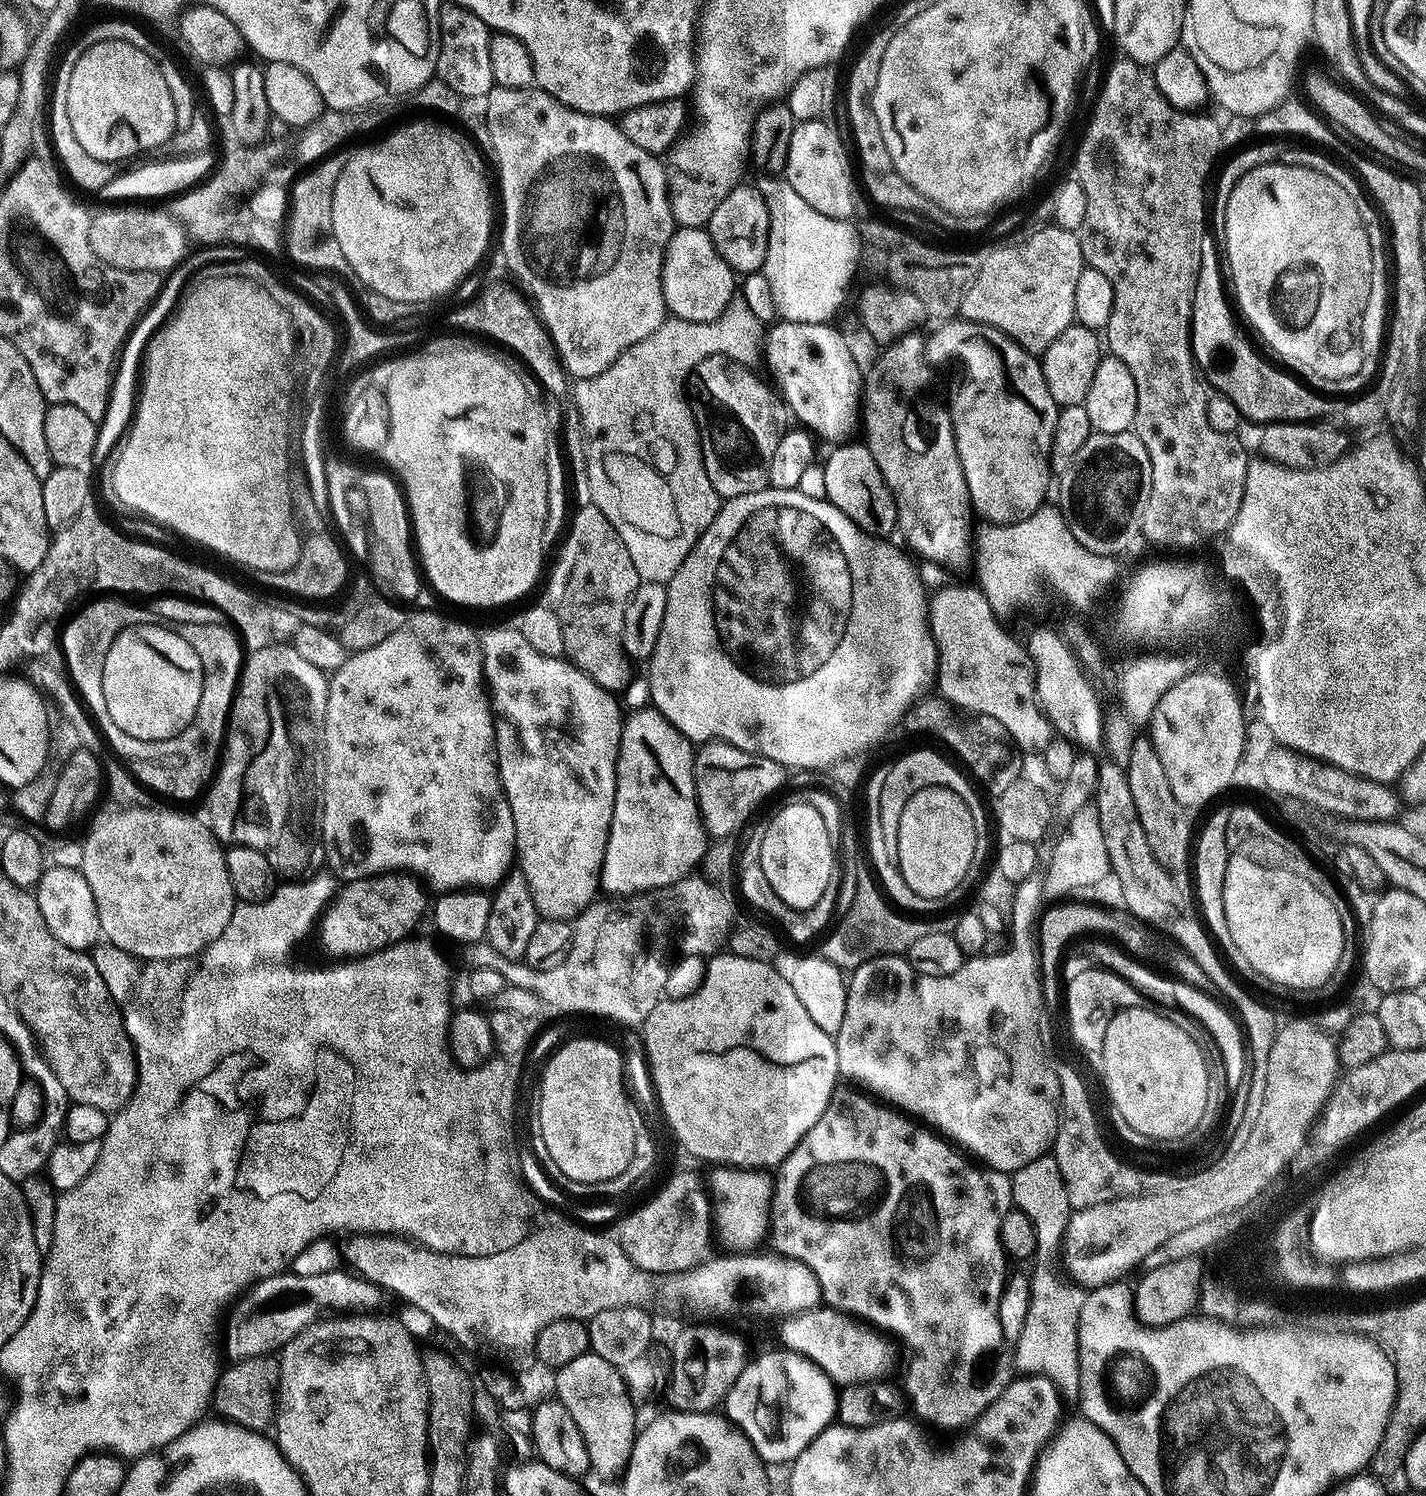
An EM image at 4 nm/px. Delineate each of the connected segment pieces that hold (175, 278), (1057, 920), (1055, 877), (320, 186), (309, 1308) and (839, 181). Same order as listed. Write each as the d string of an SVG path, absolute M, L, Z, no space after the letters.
M202 247L191 254L185 255L184 259L167 273L166 279L163 281L162 287L148 311L136 321L134 329L135 334L129 335L123 349L122 355L118 360L119 375L112 382L112 396L108 399L108 409L103 420L100 421L96 430L96 441L94 442L93 461L100 462L113 455L117 451L118 445L123 441L134 415L134 405L138 400L138 369L142 364L142 357L148 347L149 337L152 333L165 323L171 317L174 309L177 307L178 301L181 299L181 291L185 285L185 281L192 275L195 270L204 268L210 264L220 264L220 252L205 252Z
M1056 902L1045 907L1038 916L1038 971L1040 973L1040 995L1048 998L1056 991L1061 991L1060 959L1064 956L1064 947L1079 941L1081 938L1103 938L1111 941L1117 947L1125 950L1128 955L1140 961L1141 964L1151 966L1169 977L1175 978L1181 985L1193 987L1202 994L1219 997L1220 991L1209 976L1186 954L1182 945L1176 943L1171 935L1155 932L1145 921L1140 920L1133 912L1123 907L1103 908L1100 904L1068 904L1070 902Z
M1095 804L1084 805L1077 813L1067 817L1066 830L1055 844L1046 872L1041 877L1042 896L1045 901L1065 899L1072 892L1090 888L1100 883L1111 873L1109 854L1106 853L1105 835L1102 834L1099 808Z
M333 154L316 161L307 170L301 171L300 175L290 185L290 203L286 217L286 252L296 264L301 264L301 269L311 270L324 269L328 272L338 272L338 269L347 269L346 254L342 254L342 246L334 238L334 186L338 186L338 174L342 174L345 157Z
M341 1270L314 1277L281 1274L252 1285L235 1305L236 1313L226 1320L228 1352L233 1361L266 1356L289 1344L307 1324L312 1324L329 1305L334 1310L372 1310L382 1296L381 1289L359 1274Z
M827 119L801 120L796 125L794 134L790 134L790 154L786 154L786 166L782 173L783 179L794 186L795 192L802 197L802 202L814 206L818 214L826 214L826 218L852 220L852 211L856 208L856 192L852 189L852 164L850 152L844 149L844 140L827 124Z

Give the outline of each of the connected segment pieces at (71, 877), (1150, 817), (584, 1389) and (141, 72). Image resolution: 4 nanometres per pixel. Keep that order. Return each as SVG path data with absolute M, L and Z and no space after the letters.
M57 864L45 867L41 871L39 882L34 885L34 895L38 902L38 910L42 910L42 918L46 918L46 926L50 926L50 934L54 934L54 938L58 938L62 946L70 946L82 952L91 949L92 945L101 939L98 906L94 906L94 894L90 894L90 886L80 869Z
M1147 735L1136 737L1130 752L1130 762L1126 765L1126 775L1130 786L1130 795L1134 797L1134 810L1138 810L1138 822L1142 822L1142 831L1146 833L1146 842L1150 842L1150 850L1159 864L1173 878L1187 873L1190 868L1190 857L1194 847L1194 827L1189 809L1174 798L1174 790L1170 790L1170 782L1166 782L1166 772L1162 770L1162 760L1154 750Z
M589 1350L574 1358L574 1362L566 1362L566 1366L558 1369L556 1378L555 1399L566 1406L570 1418L578 1422L578 1430L586 1442L586 1454L590 1454L591 1471L597 1472L604 1480L623 1477L636 1441L638 1408L633 1403L621 1369Z
M102 41L82 54L70 77L66 110L70 110L70 126L74 126L78 143L85 147L90 158L99 160L121 162L151 148L163 149L176 131L174 104L162 70L147 53L126 41Z

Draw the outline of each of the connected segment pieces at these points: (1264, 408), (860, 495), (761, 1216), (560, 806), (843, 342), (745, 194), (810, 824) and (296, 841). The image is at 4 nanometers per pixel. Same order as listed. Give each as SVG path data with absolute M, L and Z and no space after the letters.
M1211 242L1200 245L1200 273L1196 275L1196 285L1192 295L1190 329L1192 358L1196 362L1197 369L1202 373L1203 379L1211 387L1213 384L1216 387L1213 389L1219 395L1230 398L1230 402L1238 406L1241 417L1245 421L1253 420L1256 426L1320 422L1335 415L1342 407L1341 401L1331 400L1328 396L1319 396L1318 393L1311 392L1307 388L1309 385L1303 379L1297 378L1283 367L1271 368L1252 349L1251 342L1236 329L1237 317L1234 315L1229 293L1228 296L1224 293L1226 280L1225 277L1224 280L1220 277L1222 256L1218 248L1217 252Z
M863 442L843 443L836 446L823 461L826 474L826 499L850 522L854 522L862 531L871 536L881 538L891 537L891 532L897 531L896 503L886 486L886 478L882 478L882 470L878 470L878 462L874 462L874 454L870 454L867 444Z
M716 1166L712 1168L710 1212L714 1217L714 1236L732 1254L748 1254L759 1246L770 1232L774 1180L767 1171L755 1168Z
M514 626L508 628L492 628L480 636L480 649L483 658L483 678L490 693L490 707L496 722L496 765L500 767L500 781L504 787L506 798L510 802L510 810L514 814L514 830L516 831L516 855L518 870L526 878L526 886L530 886L530 898L534 898L537 913L545 920L575 921L580 913L587 910L588 905L597 899L600 887L600 871L606 858L606 842L612 825L614 814L614 794L616 793L616 759L620 753L620 739L624 729L625 717L620 716L620 704L613 693L598 686L582 670L572 665L571 660L559 656L538 654L526 638Z
M780 320L767 329L768 337L764 340L764 356L768 359L768 368L776 379L775 387L782 397L787 411L801 420L803 427L813 437L821 436L824 440L844 442L852 431L857 431L858 421L862 416L862 368L856 365L856 356L848 345L848 340L832 328L831 323L811 324L810 322L790 322Z
M748 182L737 184L734 190L730 190L730 194L726 194L726 198L722 198L718 210L710 214L710 222L706 226L718 254L737 274L758 272L763 269L769 230L770 218L766 202L759 187L752 185L751 188Z
M809 802L788 804L777 810L772 821L767 821L760 850L762 871L786 906L812 907L825 891L830 866L834 863L832 852L834 846L827 837L826 825L818 810Z
M291 643L275 644L251 653L243 661L226 729L226 747L218 771L207 789L207 823L225 846L250 846L266 854L277 877L303 882L325 867L324 831L324 727L329 677L301 658Z

